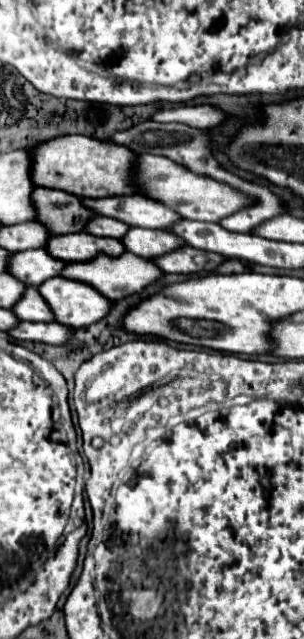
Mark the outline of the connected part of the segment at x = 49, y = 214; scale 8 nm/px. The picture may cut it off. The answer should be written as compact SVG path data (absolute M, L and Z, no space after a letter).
M34 189L32 205L36 211L36 221L42 223L50 235L66 235L82 231L82 225L94 213L88 213L80 197L70 197L56 189Z

